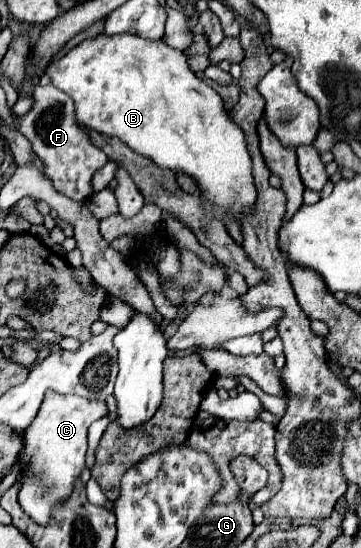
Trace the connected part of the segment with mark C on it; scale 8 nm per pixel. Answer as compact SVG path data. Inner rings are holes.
M55 391L45 393L35 421L23 433L23 451L17 461L19 481L23 481L17 501L35 523L47 525L53 519L53 509L63 505L67 501L67 495L73 493L75 481L85 469L87 429L105 413L105 403L79 399L77 395L61 395Z

